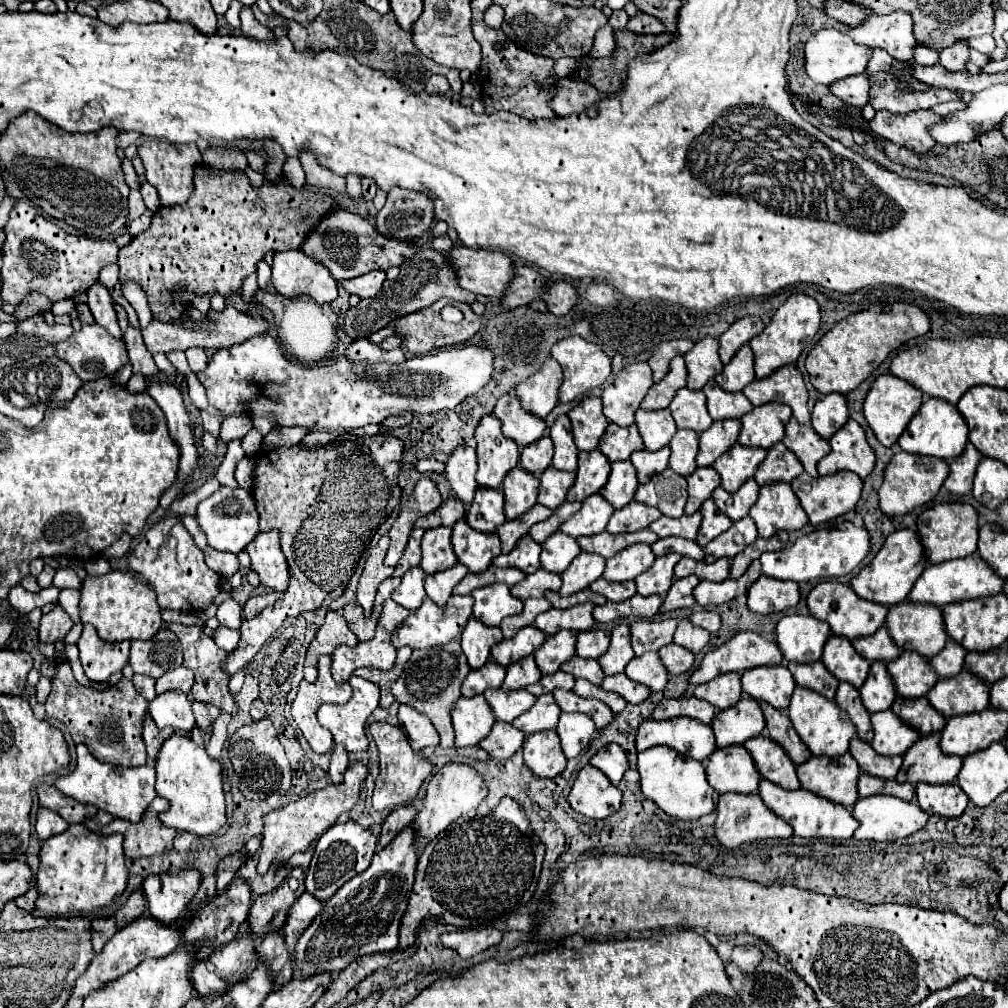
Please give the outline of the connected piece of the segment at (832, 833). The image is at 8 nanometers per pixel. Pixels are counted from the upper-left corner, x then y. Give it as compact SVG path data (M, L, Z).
M763 779L759 783L757 793L777 817L781 817L783 821L787 821L793 827L793 835L797 835L797 837L803 837L803 839L815 839L815 837L849 839L853 835L853 831L857 829L857 821L843 805L833 805L831 801L825 801L823 797L817 797L815 793L809 793L805 789L785 791L779 785L771 785L771 781Z

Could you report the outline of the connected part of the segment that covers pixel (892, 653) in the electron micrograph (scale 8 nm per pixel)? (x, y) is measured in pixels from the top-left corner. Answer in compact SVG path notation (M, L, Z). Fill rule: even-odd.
M879 627L873 635L859 637L857 641L851 641L851 643L853 643L855 651L871 663L875 663L875 661L889 663L889 661L897 659L897 655L901 655L901 649L897 649L897 645L893 645L893 639L889 637L885 627Z

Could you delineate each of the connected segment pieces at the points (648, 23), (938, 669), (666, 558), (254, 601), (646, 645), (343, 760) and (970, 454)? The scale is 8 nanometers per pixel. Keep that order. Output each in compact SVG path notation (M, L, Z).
M637 13L633 19L629 19L629 25L627 25L629 31L633 33L663 33L665 31L665 25L661 21L657 21L653 15L645 15L645 13Z
M949 639L945 649L937 653L937 657L929 659L929 665L933 667L939 679L949 679L963 671L963 659L965 659L965 649L961 649L961 645Z
M671 553L671 555L663 555L657 557L653 567L645 573L641 573L635 583L637 583L637 593L647 597L647 595L659 595L665 597L671 583L673 583L673 567L677 565L677 561L681 559L679 553Z
M267 593L267 595L251 597L251 599L245 603L245 607L243 607L243 617L245 617L245 619L255 617L255 615L257 615L257 613L261 613L265 607L273 605L279 597L281 597L281 593Z
M641 619L631 623L631 645L635 655L645 655L649 651L659 651L663 645L673 641L673 633L677 627L677 619L649 621Z
M335 745L333 747L333 755L331 755L331 767L329 767L329 777L333 781L341 781L343 773L349 767L349 753L345 751L343 745Z
M967 443L965 453L961 453L961 457L957 457L949 463L949 477L945 479L945 489L953 495L971 493L973 475L975 475L975 469L981 459L983 459L981 453L971 443Z

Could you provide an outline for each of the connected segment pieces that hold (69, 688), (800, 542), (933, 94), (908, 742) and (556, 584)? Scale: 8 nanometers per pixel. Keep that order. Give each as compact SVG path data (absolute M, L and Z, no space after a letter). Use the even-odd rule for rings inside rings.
M59 663L45 709L49 719L55 719L67 727L73 743L87 745L91 755L99 761L123 767L139 767L147 763L147 751L141 737L147 701L135 691L131 679L119 679L111 689L95 691L75 681L69 663Z
M843 523L833 529L817 529L799 537L789 549L763 553L761 565L763 575L779 579L779 581L795 581L805 583L813 579L837 579L841 575L851 573L869 553L869 533L863 527L855 527L853 523Z
M885 71L873 73L871 77L871 99L869 103L879 111L887 109L891 113L909 115L919 109L931 109L937 103L960 99L960 95L949 89L931 87L927 91L899 91L897 79L887 75Z
M891 709L873 713L871 723L873 723L873 731L875 731L871 747L879 755L903 755L919 739L919 733L913 733L913 729L909 729L909 725L897 721L897 717L893 717Z
M537 569L533 575L527 575L521 583L511 587L511 595L525 601L529 597L543 597L545 591L559 591L561 577L557 573L545 573L545 569Z

